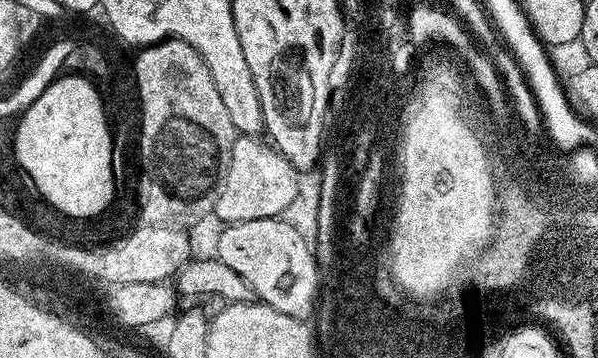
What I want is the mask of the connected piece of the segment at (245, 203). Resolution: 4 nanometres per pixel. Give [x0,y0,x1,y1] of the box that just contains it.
[213,138,299,225]

